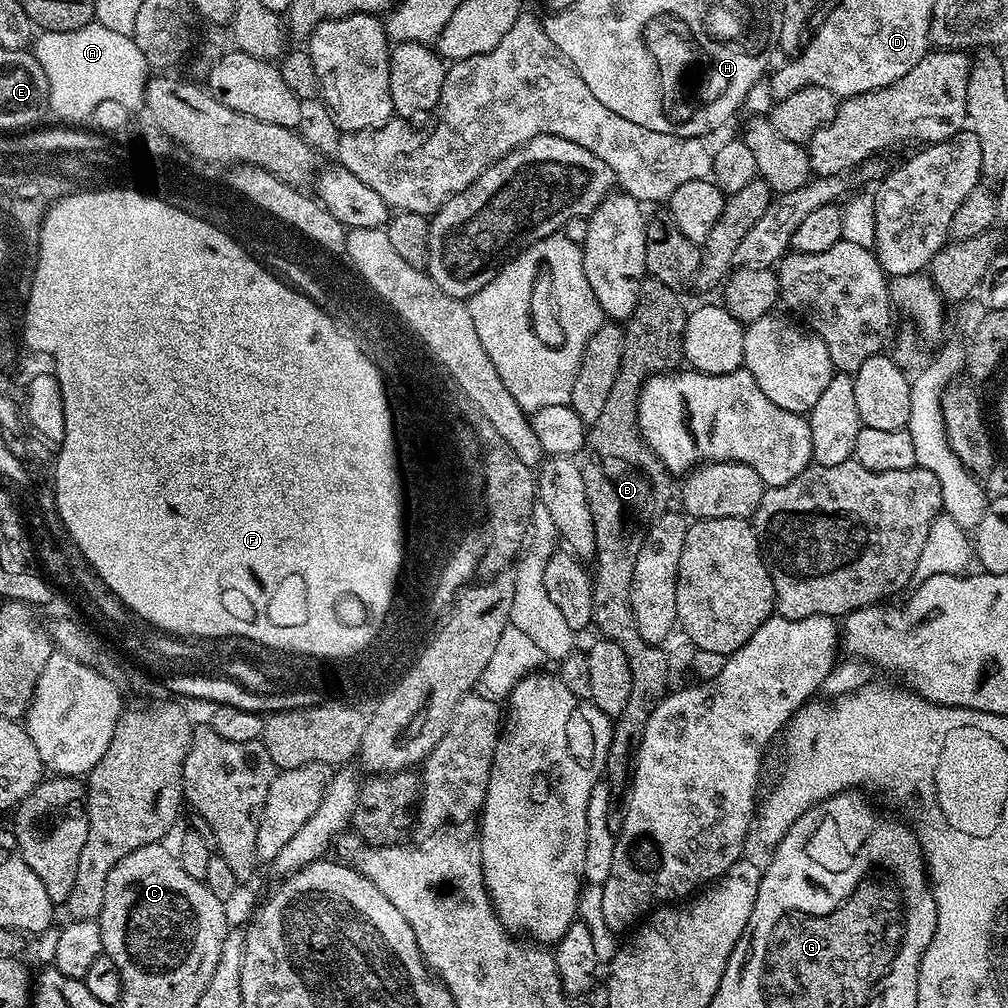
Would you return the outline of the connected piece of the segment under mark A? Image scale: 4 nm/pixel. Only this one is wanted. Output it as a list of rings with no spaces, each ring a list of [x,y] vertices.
[[[96,21],[79,30],[43,31],[39,36],[33,43],[32,53],[46,73],[49,111],[62,119],[59,121],[80,124],[80,121],[87,121],[92,116],[99,103],[108,101],[121,103],[129,114],[145,111],[144,92],[150,79],[150,69],[145,55],[131,36],[115,33]]]

